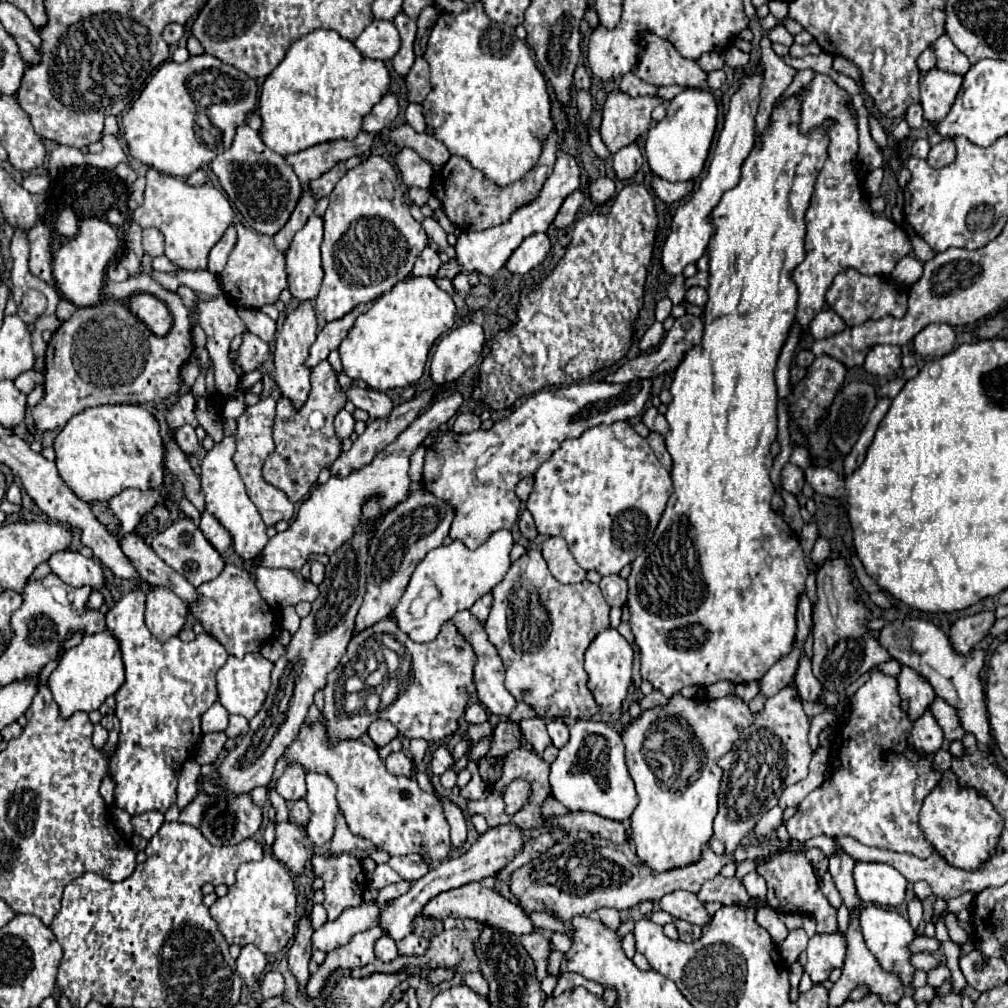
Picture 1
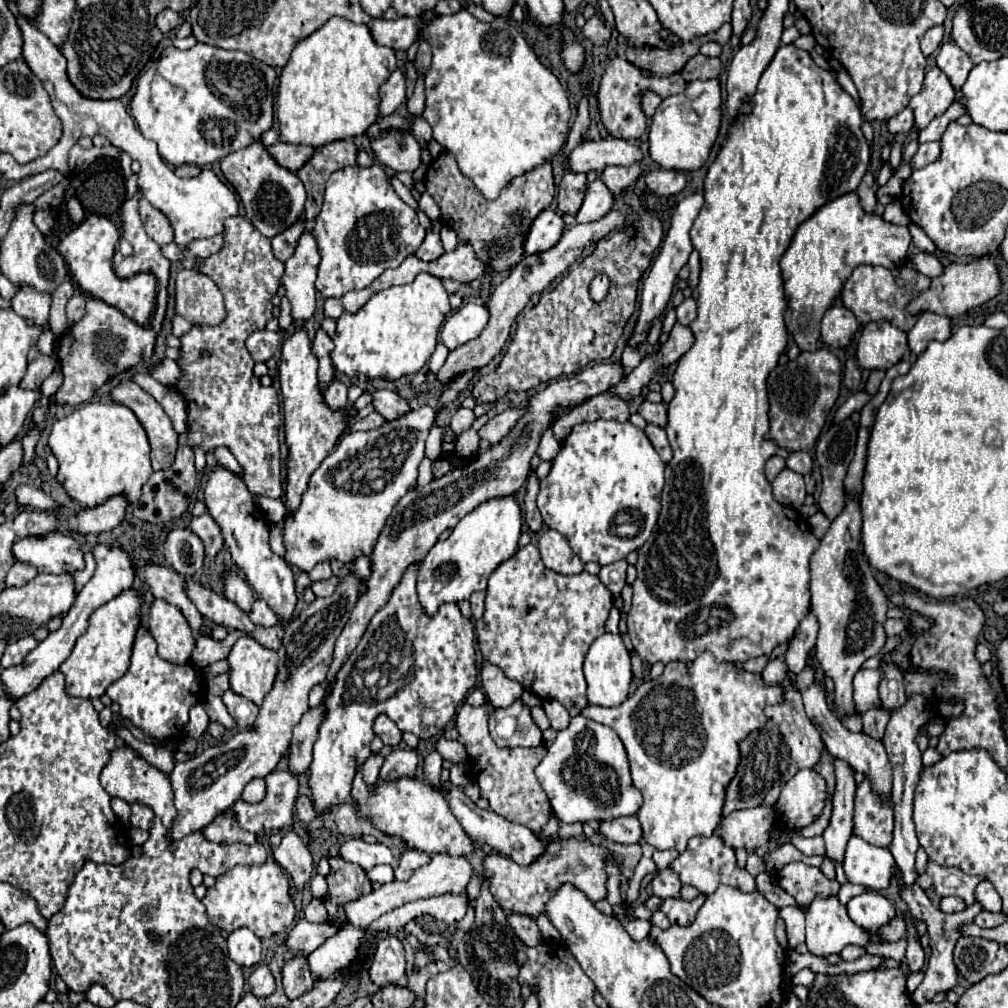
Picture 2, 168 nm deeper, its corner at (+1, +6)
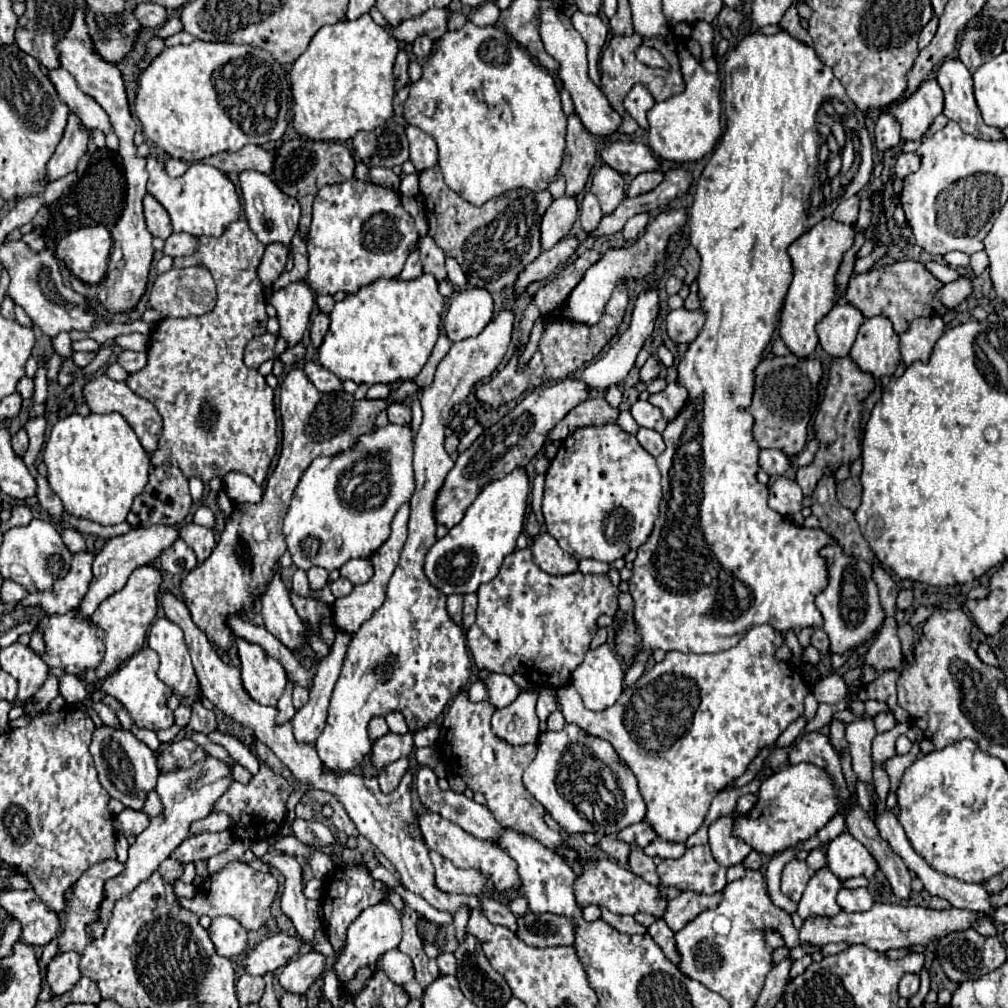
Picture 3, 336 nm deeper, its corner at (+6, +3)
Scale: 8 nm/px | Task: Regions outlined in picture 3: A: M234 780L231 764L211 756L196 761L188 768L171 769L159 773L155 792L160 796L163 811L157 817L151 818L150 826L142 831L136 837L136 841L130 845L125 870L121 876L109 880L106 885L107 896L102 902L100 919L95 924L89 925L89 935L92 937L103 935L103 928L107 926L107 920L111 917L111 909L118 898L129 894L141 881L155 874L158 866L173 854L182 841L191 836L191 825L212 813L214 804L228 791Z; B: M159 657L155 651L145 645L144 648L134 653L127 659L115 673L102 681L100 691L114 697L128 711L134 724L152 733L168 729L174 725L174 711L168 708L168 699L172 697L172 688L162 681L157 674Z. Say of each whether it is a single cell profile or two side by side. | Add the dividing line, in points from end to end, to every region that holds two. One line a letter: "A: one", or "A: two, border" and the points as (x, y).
A: one
B: one

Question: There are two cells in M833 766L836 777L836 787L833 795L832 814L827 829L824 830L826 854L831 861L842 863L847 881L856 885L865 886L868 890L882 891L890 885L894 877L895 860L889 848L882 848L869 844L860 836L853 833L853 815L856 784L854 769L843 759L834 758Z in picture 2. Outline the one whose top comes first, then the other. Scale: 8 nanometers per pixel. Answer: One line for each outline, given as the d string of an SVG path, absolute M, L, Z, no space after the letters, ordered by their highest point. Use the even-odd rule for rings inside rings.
M834 758L836 787L833 795L832 814L824 830L826 854L831 861L843 862L847 841L853 835L853 815L856 784L854 769L843 759Z
M855 833L847 841L842 865L848 882L875 891L887 889L896 867L889 848L871 845Z

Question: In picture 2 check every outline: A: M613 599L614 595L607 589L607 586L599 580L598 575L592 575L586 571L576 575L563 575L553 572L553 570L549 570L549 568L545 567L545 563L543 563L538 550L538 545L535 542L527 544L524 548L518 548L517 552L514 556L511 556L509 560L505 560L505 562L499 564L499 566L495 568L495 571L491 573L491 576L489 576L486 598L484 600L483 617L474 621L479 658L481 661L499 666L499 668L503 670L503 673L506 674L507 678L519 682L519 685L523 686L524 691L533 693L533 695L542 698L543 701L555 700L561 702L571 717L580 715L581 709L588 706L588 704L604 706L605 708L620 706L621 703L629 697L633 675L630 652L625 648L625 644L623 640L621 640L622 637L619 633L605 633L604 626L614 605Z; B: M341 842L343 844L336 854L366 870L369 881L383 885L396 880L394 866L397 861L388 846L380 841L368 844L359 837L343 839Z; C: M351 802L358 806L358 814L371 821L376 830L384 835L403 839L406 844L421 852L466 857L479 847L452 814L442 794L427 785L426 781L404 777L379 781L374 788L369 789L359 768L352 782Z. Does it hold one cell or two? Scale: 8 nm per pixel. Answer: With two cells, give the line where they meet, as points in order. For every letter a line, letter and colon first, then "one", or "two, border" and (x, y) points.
A: two, border (604, 633), (590, 644), (583, 658), (582, 669), (588, 703)
B: two, border (393, 866), (391, 864), (375, 865), (367, 872)
C: one

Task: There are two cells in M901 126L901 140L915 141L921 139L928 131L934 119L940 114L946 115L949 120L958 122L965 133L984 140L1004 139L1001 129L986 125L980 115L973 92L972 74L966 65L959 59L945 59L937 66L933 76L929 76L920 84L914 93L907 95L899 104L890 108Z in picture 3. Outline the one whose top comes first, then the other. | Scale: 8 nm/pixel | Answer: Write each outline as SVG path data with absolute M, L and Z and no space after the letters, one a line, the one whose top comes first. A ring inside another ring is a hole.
M945 59L934 71L944 93L943 114L958 122L965 133L984 140L1004 139L1001 129L986 125L973 92L972 74L959 59Z
M929 76L914 93L907 95L899 104L890 108L901 126L901 140L921 139L934 119L943 113L944 93L935 76Z

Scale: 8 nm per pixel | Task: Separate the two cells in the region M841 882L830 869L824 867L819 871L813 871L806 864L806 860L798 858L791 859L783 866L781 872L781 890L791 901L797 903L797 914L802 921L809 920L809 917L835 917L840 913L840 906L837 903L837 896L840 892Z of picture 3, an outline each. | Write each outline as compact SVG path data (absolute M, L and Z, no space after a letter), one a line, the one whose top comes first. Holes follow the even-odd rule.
M791 859L783 866L781 872L781 890L794 903L799 903L815 871L810 869L806 860Z
M824 867L815 871L797 903L797 914L802 917L802 921L809 920L809 917L837 916L841 910L837 903L840 888L840 879L830 869Z

